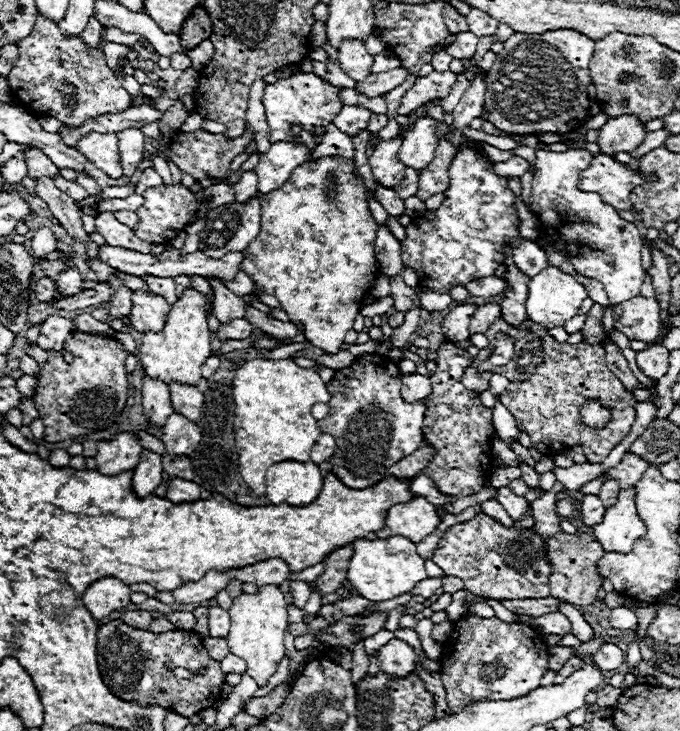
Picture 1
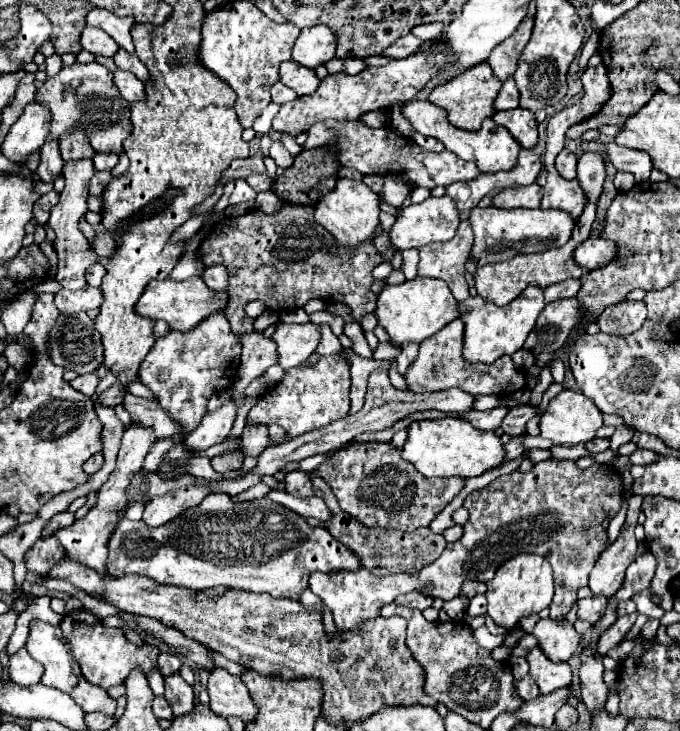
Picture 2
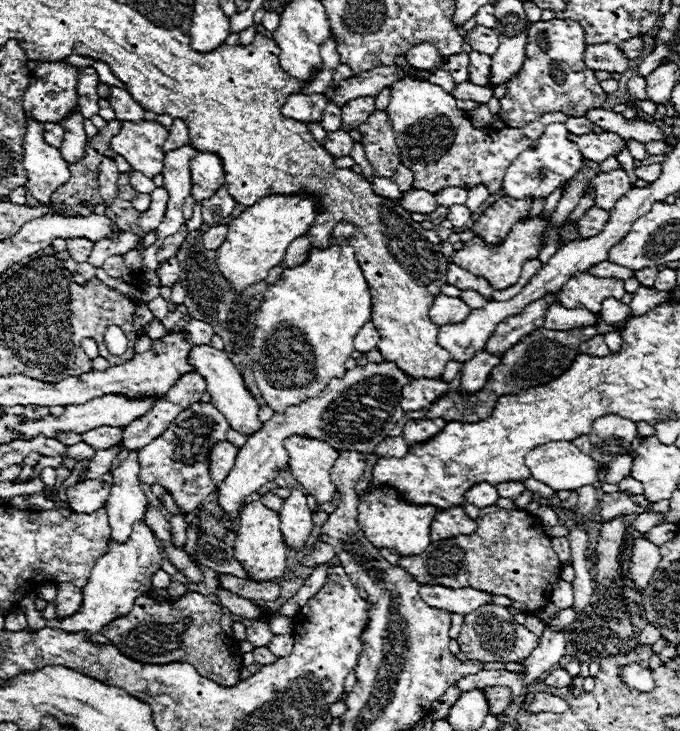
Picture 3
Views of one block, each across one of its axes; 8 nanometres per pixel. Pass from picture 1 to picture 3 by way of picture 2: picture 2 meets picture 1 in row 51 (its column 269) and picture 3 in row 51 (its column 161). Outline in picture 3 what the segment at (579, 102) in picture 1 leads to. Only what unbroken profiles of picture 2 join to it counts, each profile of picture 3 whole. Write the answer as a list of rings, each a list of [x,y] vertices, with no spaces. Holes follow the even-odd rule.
[[[540,20],[530,24],[528,28],[528,38],[526,38],[526,58],[522,68],[518,70],[516,78],[512,78],[512,82],[508,82],[506,88],[506,96],[500,100],[500,118],[508,128],[520,128],[536,118],[540,118],[540,114],[546,114],[548,110],[560,110],[566,116],[584,116],[588,110],[592,110],[594,106],[600,108],[606,102],[606,94],[600,88],[600,82],[594,76],[594,70],[586,68],[582,54],[584,54],[584,30],[576,20]]]

